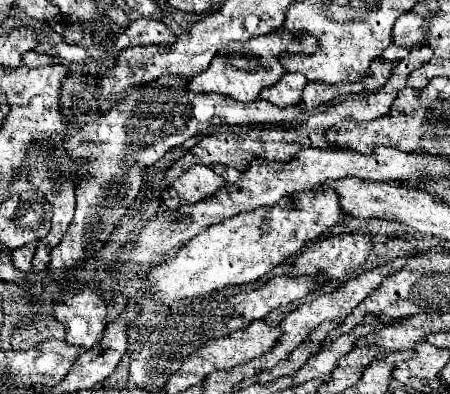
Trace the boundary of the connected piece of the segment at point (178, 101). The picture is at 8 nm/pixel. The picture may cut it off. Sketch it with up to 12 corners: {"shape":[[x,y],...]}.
{"shape":[[162,76],[66,136],[88,160],[52,276],[96,258],[146,166],[210,124],[284,126],[300,104]]}

